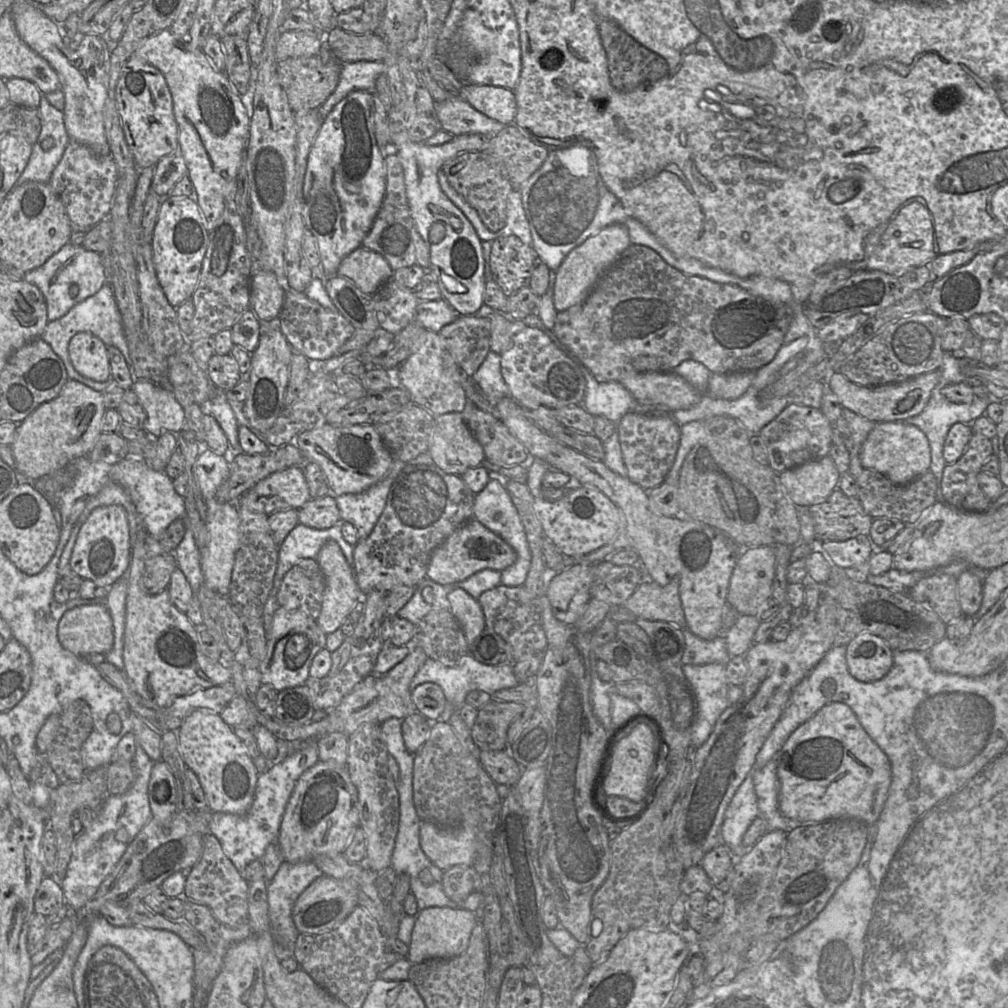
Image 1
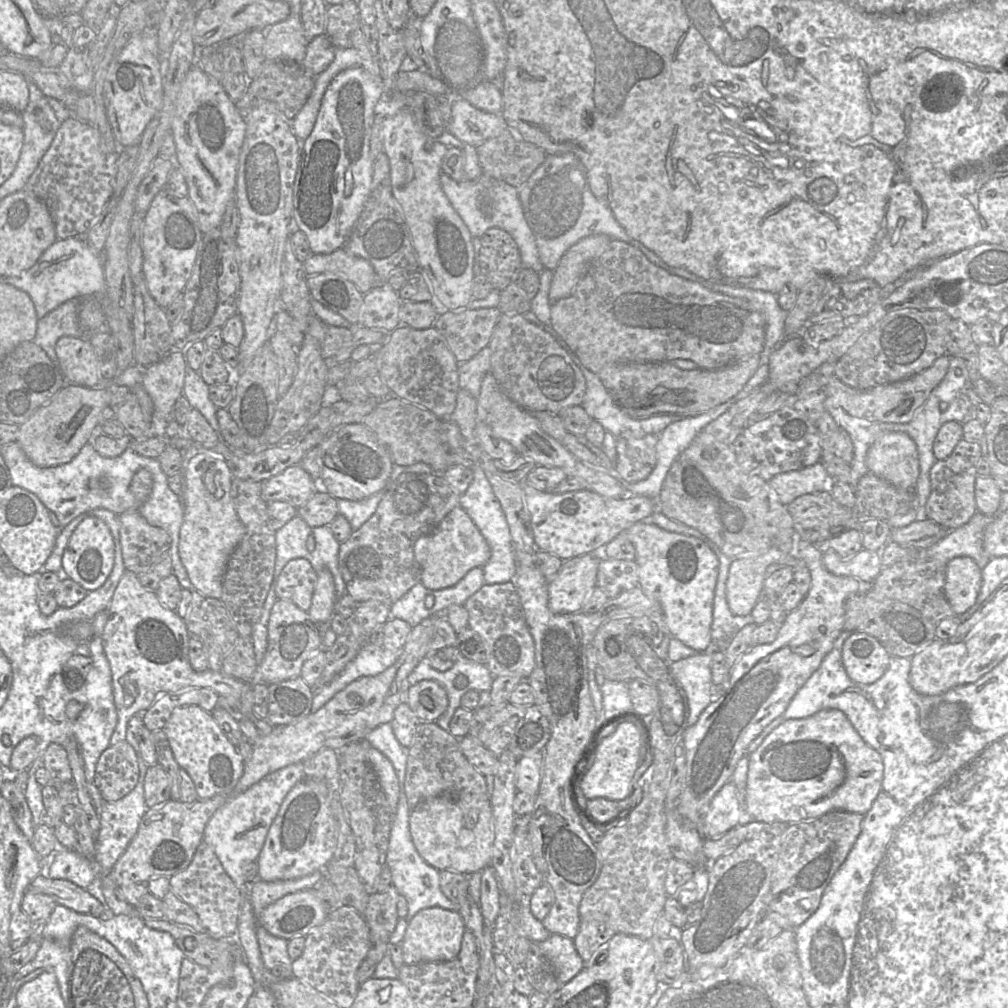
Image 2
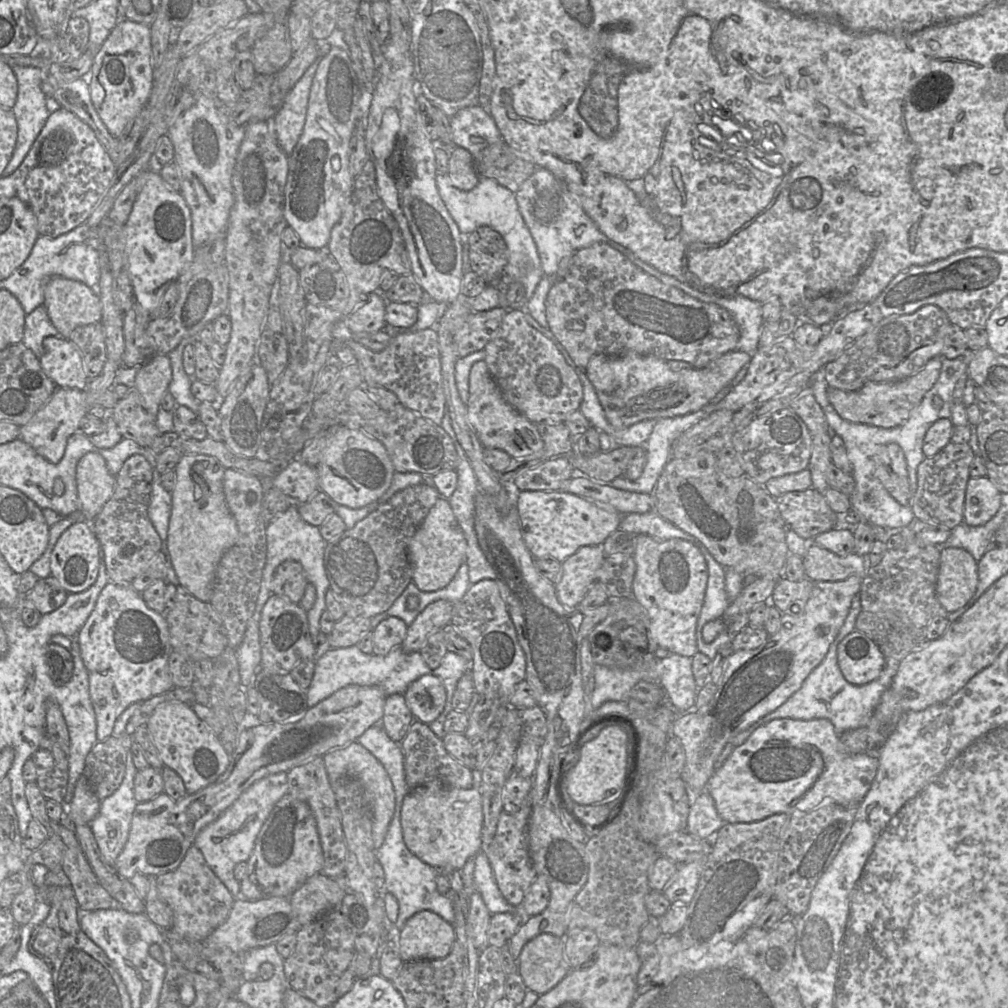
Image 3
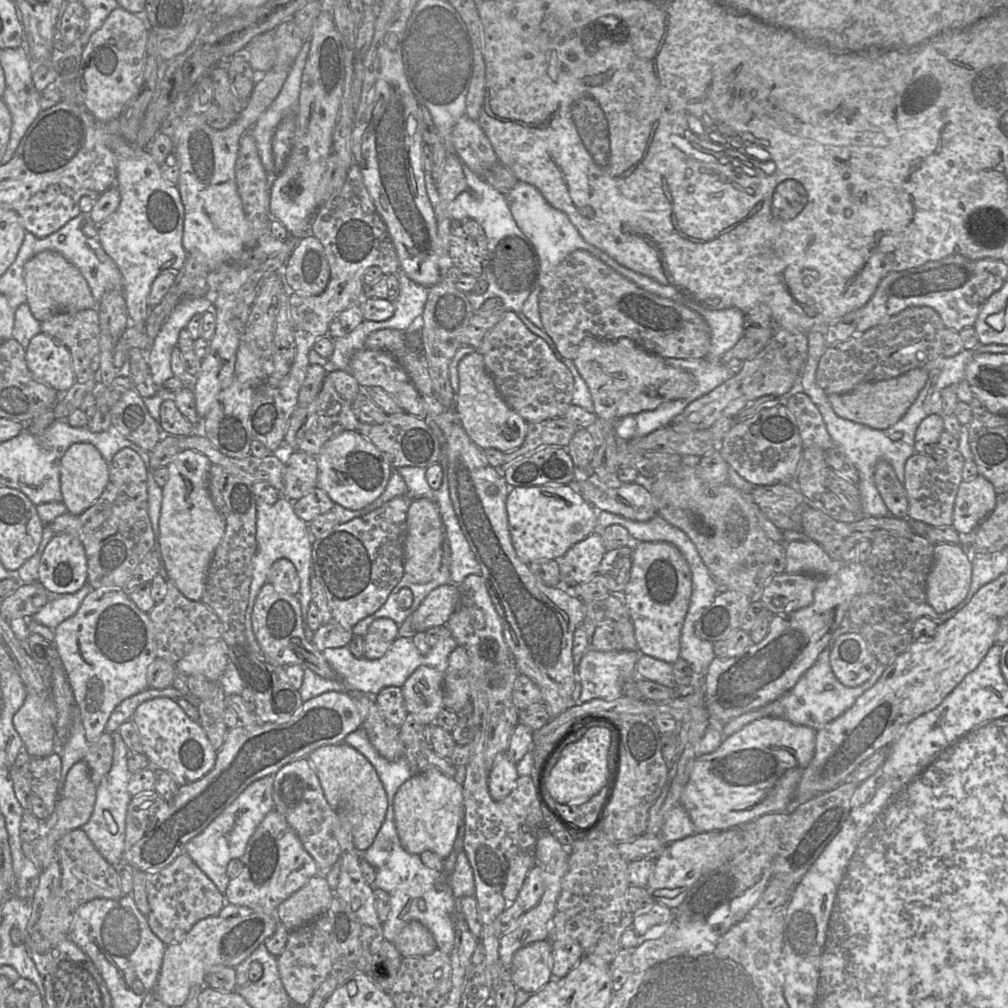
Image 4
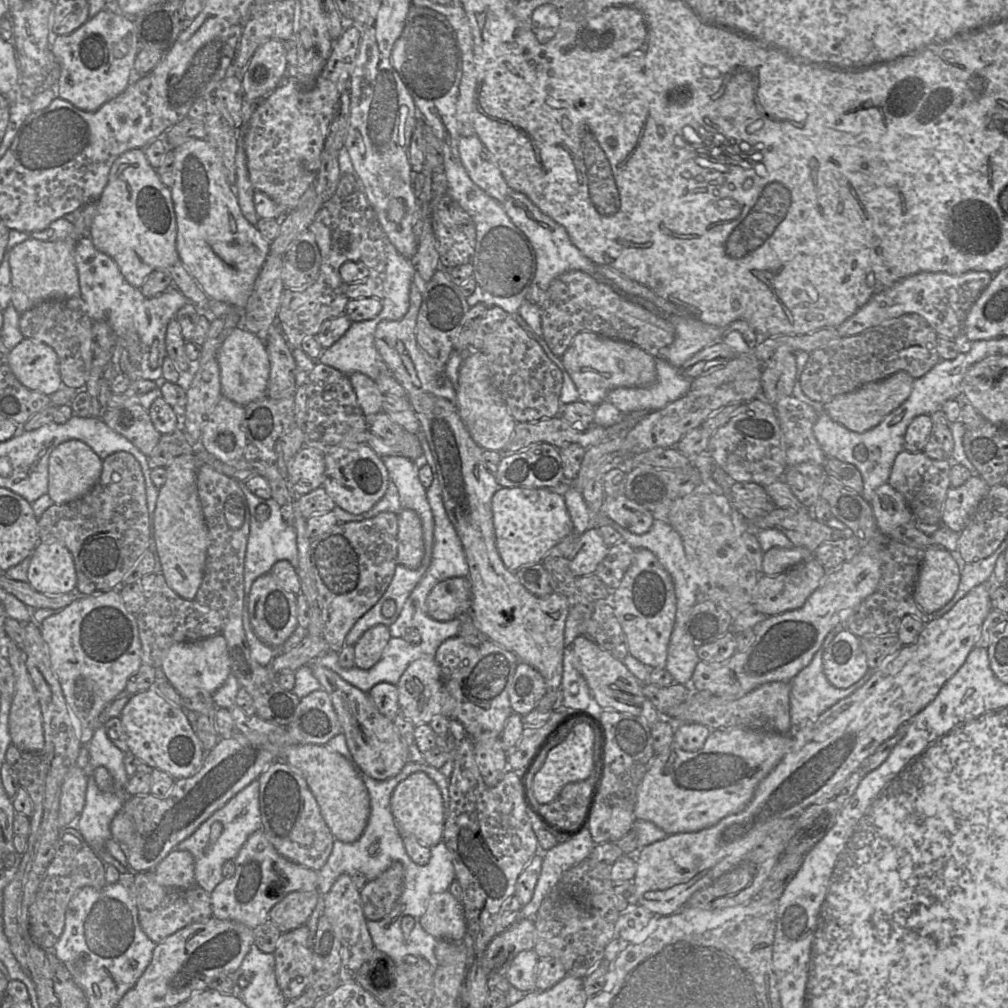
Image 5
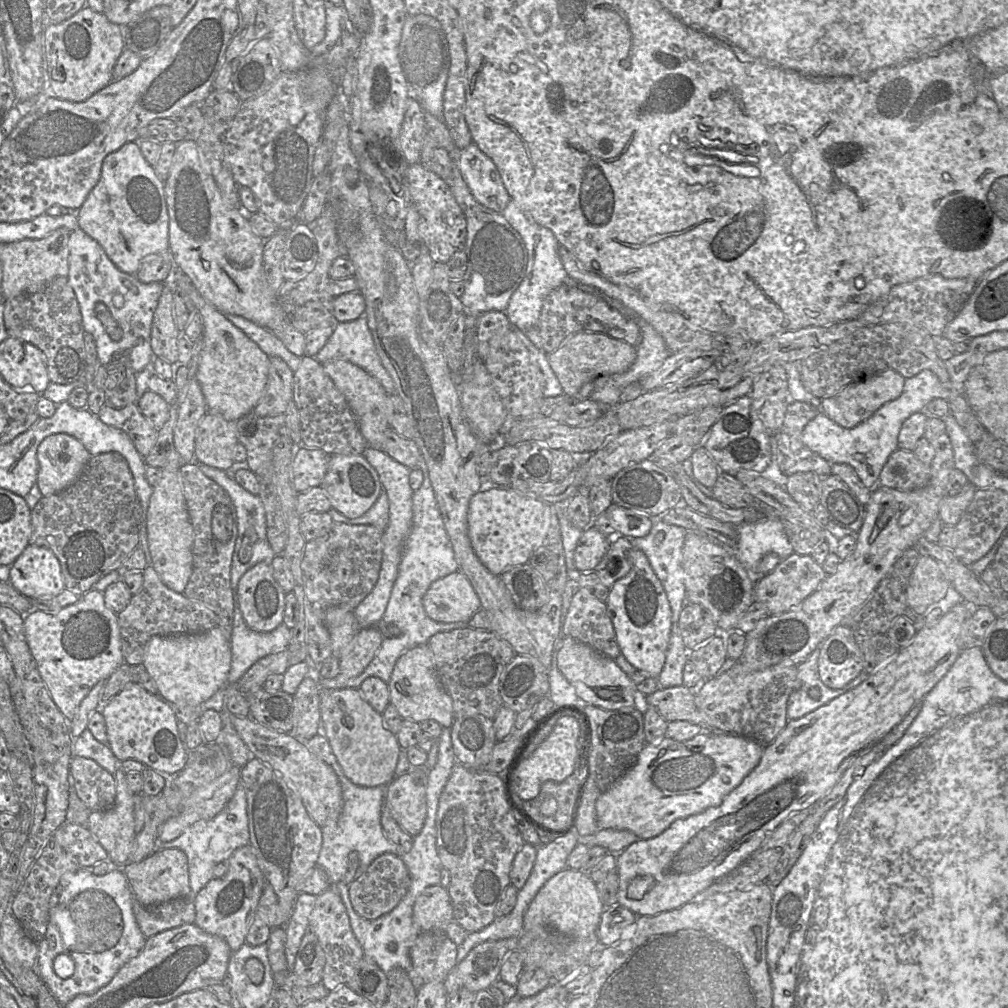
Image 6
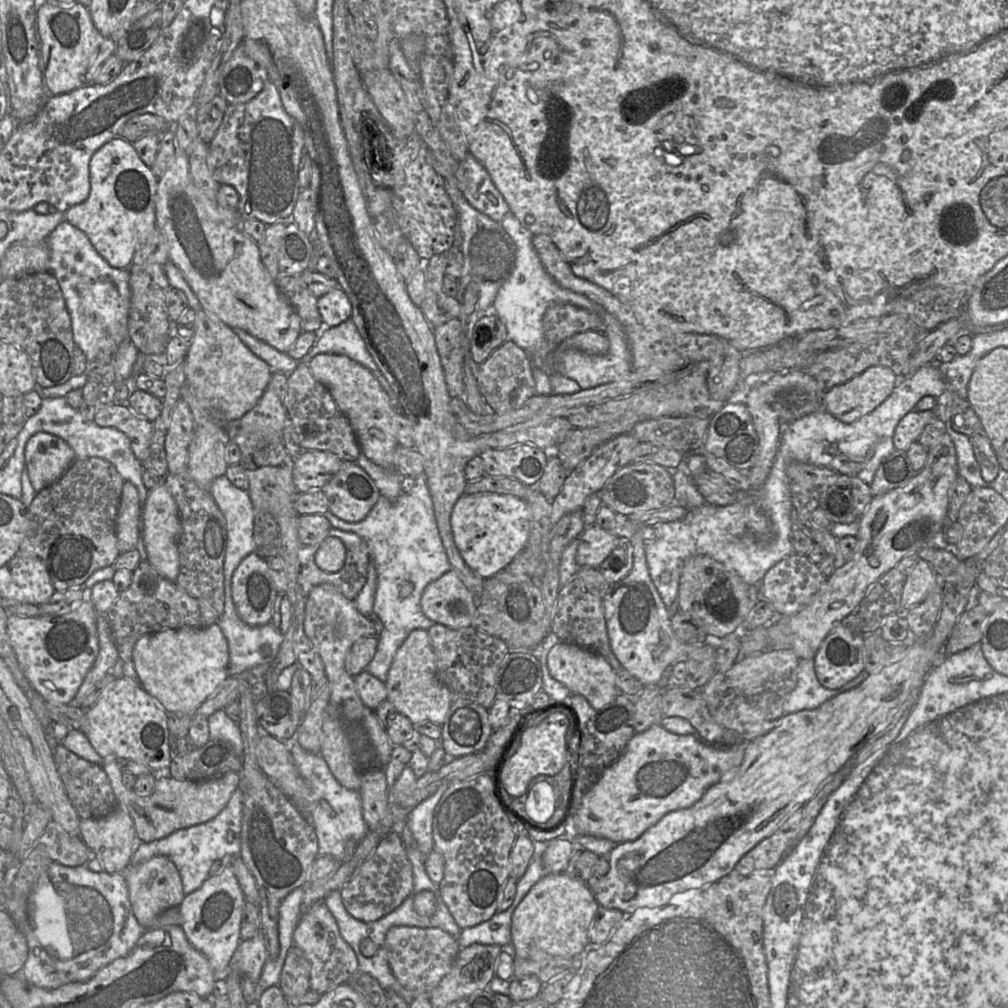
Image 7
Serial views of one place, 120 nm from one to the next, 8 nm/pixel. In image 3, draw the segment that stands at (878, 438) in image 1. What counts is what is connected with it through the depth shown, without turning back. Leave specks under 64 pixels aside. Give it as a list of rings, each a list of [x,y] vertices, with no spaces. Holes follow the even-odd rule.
[[[897,443],[882,445],[874,457],[875,476],[901,505],[910,505],[911,490],[906,458]]]

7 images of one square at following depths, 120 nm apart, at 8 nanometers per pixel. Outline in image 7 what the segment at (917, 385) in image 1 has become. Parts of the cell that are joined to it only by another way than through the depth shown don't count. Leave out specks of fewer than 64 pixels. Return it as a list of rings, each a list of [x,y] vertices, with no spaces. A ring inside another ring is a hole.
[[[871,366],[849,381],[836,385],[823,394],[823,409],[844,423],[852,423],[870,413],[892,393],[899,377],[887,366]]]

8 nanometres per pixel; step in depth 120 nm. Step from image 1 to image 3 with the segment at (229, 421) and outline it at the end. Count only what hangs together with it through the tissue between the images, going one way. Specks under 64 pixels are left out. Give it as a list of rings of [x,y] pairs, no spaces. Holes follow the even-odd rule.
[[[197,336],[183,339],[180,344],[167,355],[171,362],[172,379],[168,386],[168,392],[175,398],[177,403],[190,408],[198,414],[201,401],[196,399],[191,392],[192,378],[184,370],[182,355],[187,344],[193,344]]]

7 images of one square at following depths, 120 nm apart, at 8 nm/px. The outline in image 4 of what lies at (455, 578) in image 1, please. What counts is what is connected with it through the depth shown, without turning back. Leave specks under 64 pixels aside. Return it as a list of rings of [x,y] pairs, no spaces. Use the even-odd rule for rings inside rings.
[[[427,498],[413,499],[407,513],[404,571],[415,583],[426,584],[436,576],[441,566],[443,541],[444,525],[438,504]]]

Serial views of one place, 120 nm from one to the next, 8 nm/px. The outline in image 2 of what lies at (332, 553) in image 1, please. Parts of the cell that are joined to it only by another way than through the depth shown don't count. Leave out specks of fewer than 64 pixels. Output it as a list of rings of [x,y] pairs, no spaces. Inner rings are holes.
[[[323,568],[317,572],[317,575],[311,607],[307,612],[314,623],[321,625],[330,621],[334,615],[338,598],[332,573],[327,568]]]

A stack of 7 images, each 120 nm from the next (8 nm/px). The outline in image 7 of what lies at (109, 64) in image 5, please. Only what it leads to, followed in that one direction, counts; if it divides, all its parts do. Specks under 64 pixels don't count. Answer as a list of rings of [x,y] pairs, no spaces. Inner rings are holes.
[[[44,2],[38,6],[36,16],[42,75],[48,90],[54,95],[60,95],[92,84],[102,64],[114,54],[116,43],[96,29],[88,8],[78,2],[67,7]]]

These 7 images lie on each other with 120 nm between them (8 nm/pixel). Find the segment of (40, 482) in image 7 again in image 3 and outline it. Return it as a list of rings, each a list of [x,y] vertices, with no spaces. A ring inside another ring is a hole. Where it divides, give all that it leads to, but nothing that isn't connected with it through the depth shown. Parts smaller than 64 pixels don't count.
[[[88,452],[78,461],[76,483],[80,514],[83,520],[93,520],[105,503],[111,498],[115,488],[112,475],[100,453]]]

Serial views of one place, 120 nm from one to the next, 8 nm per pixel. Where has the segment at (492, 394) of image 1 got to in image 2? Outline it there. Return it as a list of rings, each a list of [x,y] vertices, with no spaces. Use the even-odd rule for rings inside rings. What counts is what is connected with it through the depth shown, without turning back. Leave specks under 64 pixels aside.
[[[485,347],[470,360],[459,363],[460,389],[467,390],[477,399],[480,394],[482,379],[489,372],[491,372],[491,350]]]

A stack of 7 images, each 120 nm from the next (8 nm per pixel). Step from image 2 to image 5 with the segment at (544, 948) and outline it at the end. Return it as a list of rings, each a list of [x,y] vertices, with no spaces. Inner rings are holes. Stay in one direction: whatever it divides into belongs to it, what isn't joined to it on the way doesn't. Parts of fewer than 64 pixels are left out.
[[[533,949],[517,954],[505,974],[510,985],[523,992],[535,990],[536,966],[539,960]]]

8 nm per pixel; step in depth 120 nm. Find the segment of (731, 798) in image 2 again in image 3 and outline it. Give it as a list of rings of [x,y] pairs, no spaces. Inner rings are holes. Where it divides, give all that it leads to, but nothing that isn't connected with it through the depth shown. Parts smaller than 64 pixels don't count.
[[[706,791],[698,794],[690,806],[685,831],[695,837],[711,839],[724,824],[710,794]]]

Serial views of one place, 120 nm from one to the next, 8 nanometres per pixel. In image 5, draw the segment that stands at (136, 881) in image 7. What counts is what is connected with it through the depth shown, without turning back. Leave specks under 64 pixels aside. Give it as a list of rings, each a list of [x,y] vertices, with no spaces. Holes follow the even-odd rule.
[[[173,850],[152,870],[152,874],[159,885],[188,888],[195,884],[193,856],[188,851]]]

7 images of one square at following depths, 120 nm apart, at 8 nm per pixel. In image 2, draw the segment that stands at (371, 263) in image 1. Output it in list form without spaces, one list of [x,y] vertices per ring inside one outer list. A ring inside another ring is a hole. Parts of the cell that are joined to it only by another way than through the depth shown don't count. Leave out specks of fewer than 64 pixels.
[[[344,247],[328,254],[313,253],[303,263],[308,276],[322,272],[333,272],[352,281],[363,293],[377,284],[377,276],[371,263],[349,253]]]

